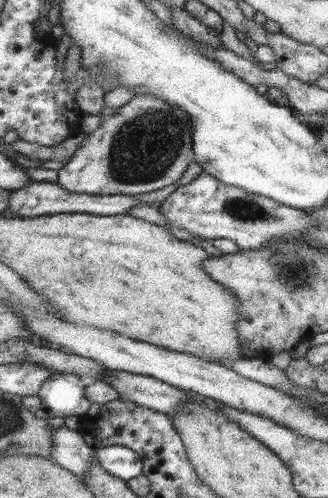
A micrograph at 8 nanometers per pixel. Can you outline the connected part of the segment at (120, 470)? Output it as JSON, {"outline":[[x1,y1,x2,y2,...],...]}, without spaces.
{"outline":[[113,445,96,452,107,472,121,480,130,481,144,474,144,460,132,448]]}

